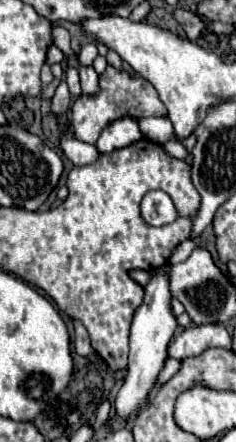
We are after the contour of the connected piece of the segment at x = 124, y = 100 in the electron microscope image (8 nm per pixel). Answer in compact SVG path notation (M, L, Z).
M107 65L105 73L99 75L99 93L81 95L73 103L73 107L71 107L71 129L75 133L75 139L85 141L85 143L95 143L105 127L109 127L113 121L117 121L125 115L139 121L143 117L165 117L167 109L161 103L155 87L147 79L143 79L137 73L129 75L125 69L115 69L113 65Z

